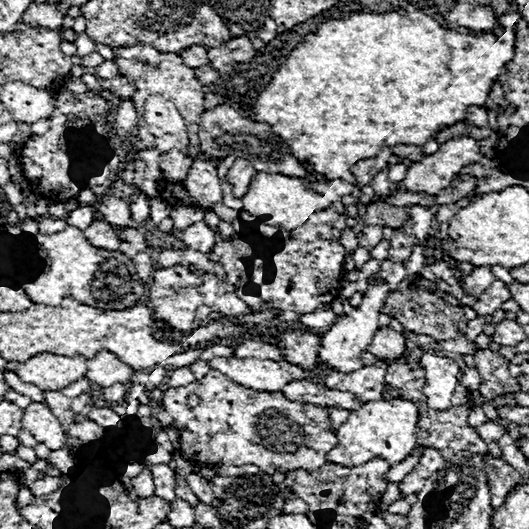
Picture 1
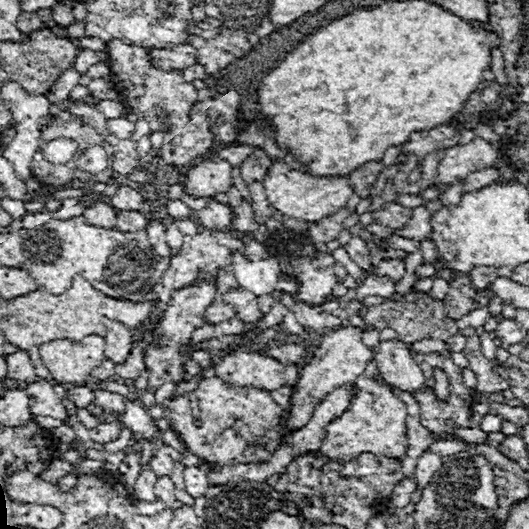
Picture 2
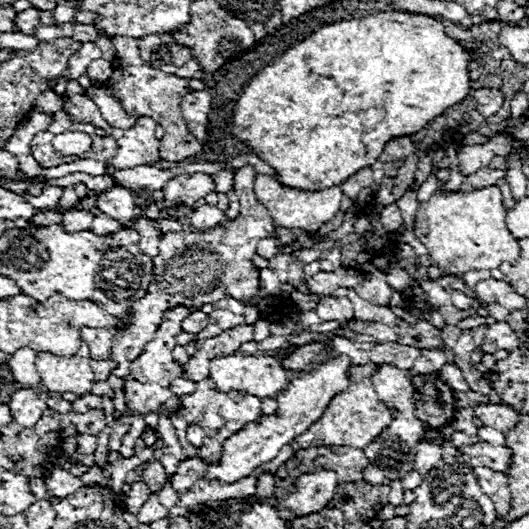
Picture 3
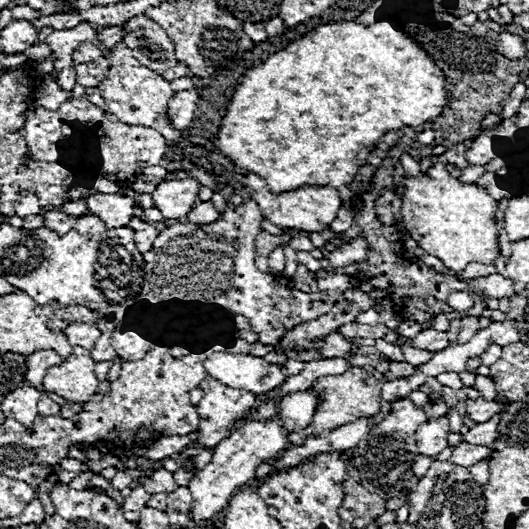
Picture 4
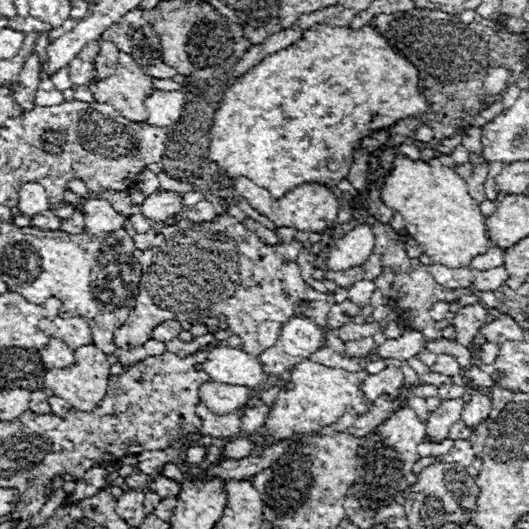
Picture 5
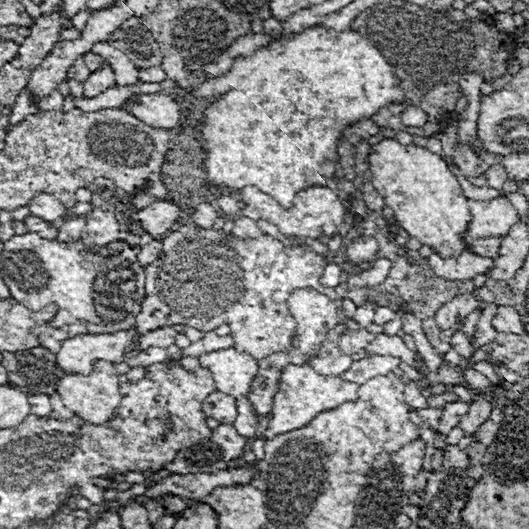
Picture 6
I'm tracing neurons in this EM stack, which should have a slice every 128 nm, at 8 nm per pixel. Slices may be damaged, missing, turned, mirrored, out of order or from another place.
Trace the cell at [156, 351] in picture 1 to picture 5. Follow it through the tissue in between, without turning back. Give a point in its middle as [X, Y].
[6, 321]

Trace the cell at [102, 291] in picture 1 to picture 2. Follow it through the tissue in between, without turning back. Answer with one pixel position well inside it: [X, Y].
[53, 254]

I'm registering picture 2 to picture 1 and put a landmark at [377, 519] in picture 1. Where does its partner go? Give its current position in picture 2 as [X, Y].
[377, 522]

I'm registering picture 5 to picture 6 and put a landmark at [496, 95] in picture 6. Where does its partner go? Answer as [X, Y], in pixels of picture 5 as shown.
[502, 101]

